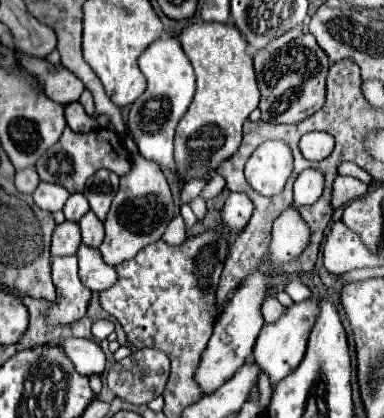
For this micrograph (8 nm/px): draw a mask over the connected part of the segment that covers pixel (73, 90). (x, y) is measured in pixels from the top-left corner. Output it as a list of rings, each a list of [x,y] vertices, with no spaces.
[[[21,56],[21,64],[43,82],[45,96],[59,104],[79,100],[81,92],[85,90],[83,82],[73,72],[67,72],[67,68],[63,66],[53,66],[47,60],[33,56]]]

